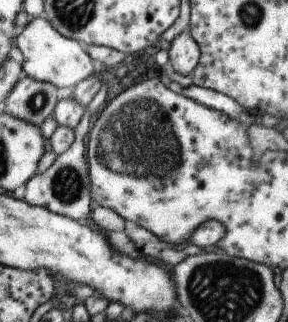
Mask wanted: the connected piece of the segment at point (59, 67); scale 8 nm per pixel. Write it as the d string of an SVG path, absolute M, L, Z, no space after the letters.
M44 16L28 22L22 33L16 37L16 43L23 55L24 75L41 82L48 82L55 85L57 89L74 87L86 76L96 73L92 66L93 59L88 56L85 46L60 35Z

